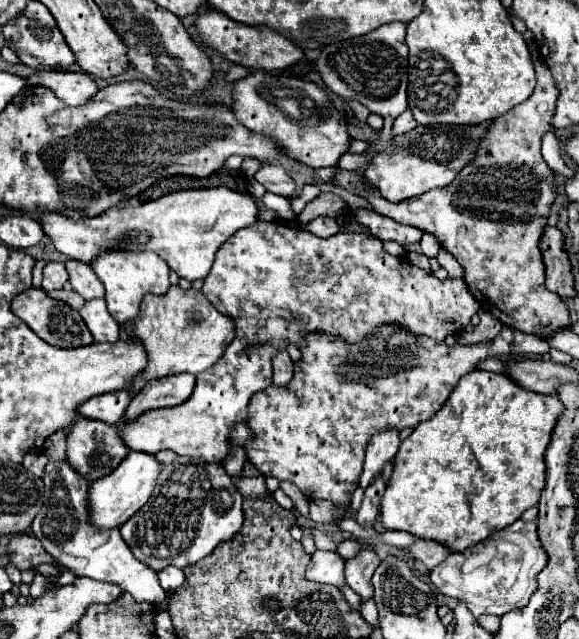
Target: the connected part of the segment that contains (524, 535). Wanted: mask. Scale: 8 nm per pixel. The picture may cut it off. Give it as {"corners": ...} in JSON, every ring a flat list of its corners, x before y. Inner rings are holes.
{"corners":[[518,519,514,525,508,525,502,531,496,531,496,535,490,535,488,539,466,549,464,553,450,553,446,557,446,561,442,561,442,565,438,565,430,571,430,581,442,595,454,597,454,599,466,603,476,617,480,617,484,613,504,615,512,609,526,607,526,603,530,601,530,595,538,587,536,577,538,577,538,571,542,571,542,567,546,567,546,551,542,551,536,523]]}

